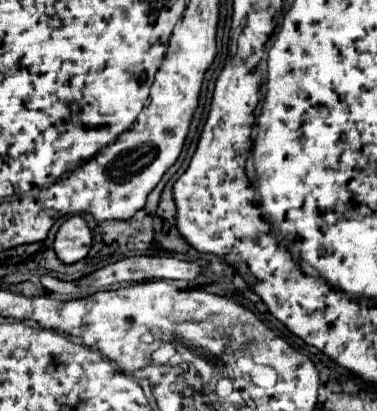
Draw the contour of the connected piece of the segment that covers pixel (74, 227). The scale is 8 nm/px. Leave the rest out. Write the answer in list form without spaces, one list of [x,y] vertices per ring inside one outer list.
[[[79,215],[69,217],[59,227],[53,249],[63,263],[77,263],[83,257],[87,257],[87,253],[91,249],[91,231],[89,231],[85,219]]]

